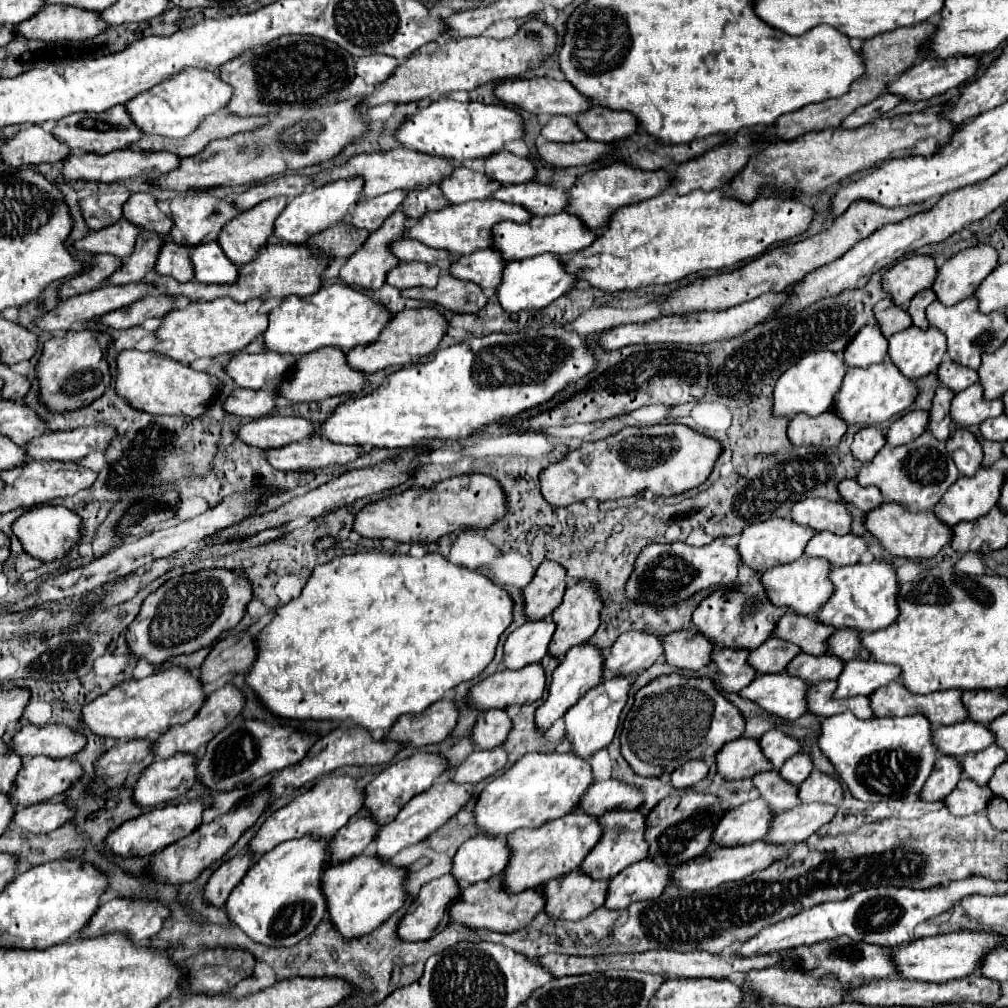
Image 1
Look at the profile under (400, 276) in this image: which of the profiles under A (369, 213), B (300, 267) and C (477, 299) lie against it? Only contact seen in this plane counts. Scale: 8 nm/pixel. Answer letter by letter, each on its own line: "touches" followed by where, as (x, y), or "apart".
A: apart
B: apart
C: touches (423, 286)

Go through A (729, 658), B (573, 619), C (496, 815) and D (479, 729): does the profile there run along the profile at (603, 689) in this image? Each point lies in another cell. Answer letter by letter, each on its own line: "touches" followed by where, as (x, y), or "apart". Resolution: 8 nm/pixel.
A: apart
B: apart
C: touches (578, 755)
D: apart

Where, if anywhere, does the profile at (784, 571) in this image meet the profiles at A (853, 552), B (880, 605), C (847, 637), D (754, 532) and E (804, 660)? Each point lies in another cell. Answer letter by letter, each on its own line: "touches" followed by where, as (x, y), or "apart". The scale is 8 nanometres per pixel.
A: touches (822, 557)
B: touches (832, 594)
C: apart
D: touches (784, 564)
E: apart

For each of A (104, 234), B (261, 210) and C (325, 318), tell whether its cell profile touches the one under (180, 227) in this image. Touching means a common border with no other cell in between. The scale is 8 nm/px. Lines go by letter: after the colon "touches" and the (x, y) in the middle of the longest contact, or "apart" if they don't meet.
A: apart
B: touches (225, 224)
C: apart

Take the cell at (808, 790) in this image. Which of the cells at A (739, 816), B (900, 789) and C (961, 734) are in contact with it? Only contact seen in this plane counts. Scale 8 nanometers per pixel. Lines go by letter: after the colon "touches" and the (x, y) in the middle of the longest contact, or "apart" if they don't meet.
A: apart
B: touches (838, 779)
C: apart

